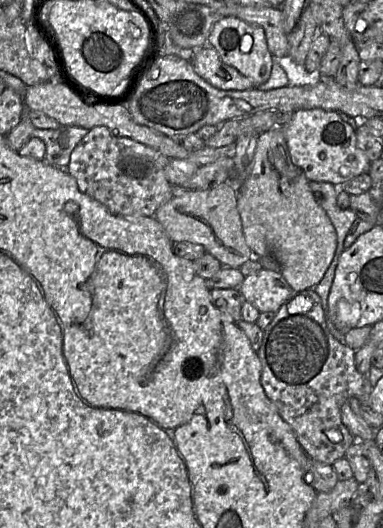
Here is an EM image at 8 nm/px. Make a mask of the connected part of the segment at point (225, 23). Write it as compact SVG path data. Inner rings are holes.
M233 16L221 18L211 30L208 45L218 52L224 63L248 77L254 87L259 87L269 79L274 57L268 49L265 31L261 26L250 24Z

